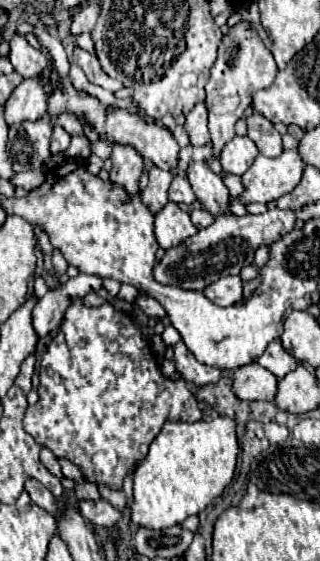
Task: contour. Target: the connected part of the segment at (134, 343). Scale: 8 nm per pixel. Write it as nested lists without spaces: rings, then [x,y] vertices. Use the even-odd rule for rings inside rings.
[[[73,299],[73,303],[69,303],[69,307],[65,309],[65,315],[61,319],[61,325],[59,325],[59,331],[57,335],[53,337],[47,353],[43,355],[41,359],[41,367],[39,367],[39,387],[37,387],[37,393],[39,393],[39,401],[31,407],[27,407],[25,411],[25,431],[31,433],[35,437],[35,441],[47,449],[53,451],[55,457],[65,457],[69,461],[73,461],[85,475],[87,481],[91,483],[107,483],[111,485],[113,489],[121,489],[123,485],[123,477],[129,473],[129,469],[135,465],[135,463],[141,463],[143,457],[147,455],[147,449],[151,445],[151,441],[155,439],[155,435],[161,431],[163,423],[165,421],[199,421],[201,419],[201,411],[197,407],[197,399],[193,395],[193,391],[187,387],[187,383],[183,379],[179,381],[173,381],[173,379],[167,379],[161,375],[159,371],[159,365],[151,353],[151,347],[147,345],[147,341],[143,339],[143,333],[135,327],[135,323],[131,321],[129,315],[117,311],[111,303],[105,303],[101,307],[87,307],[83,303],[83,299]]]

